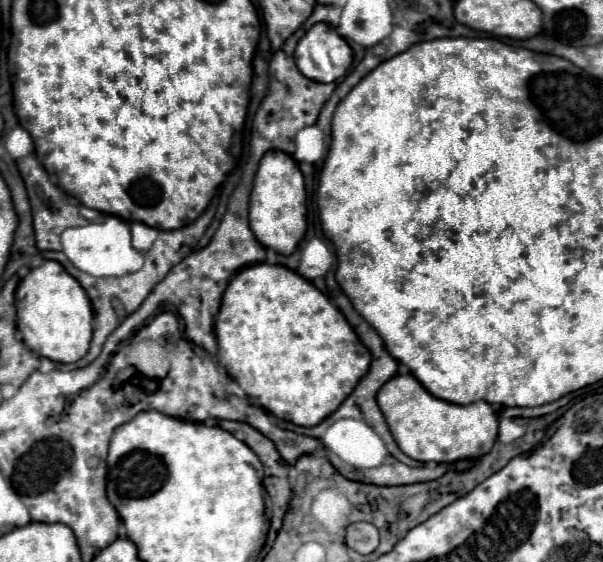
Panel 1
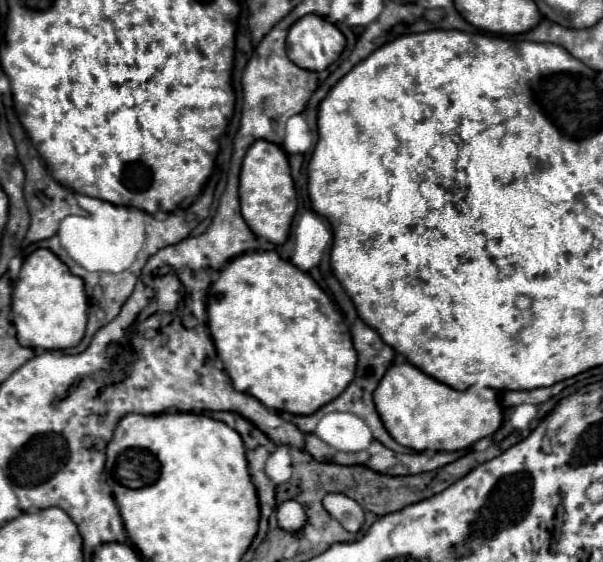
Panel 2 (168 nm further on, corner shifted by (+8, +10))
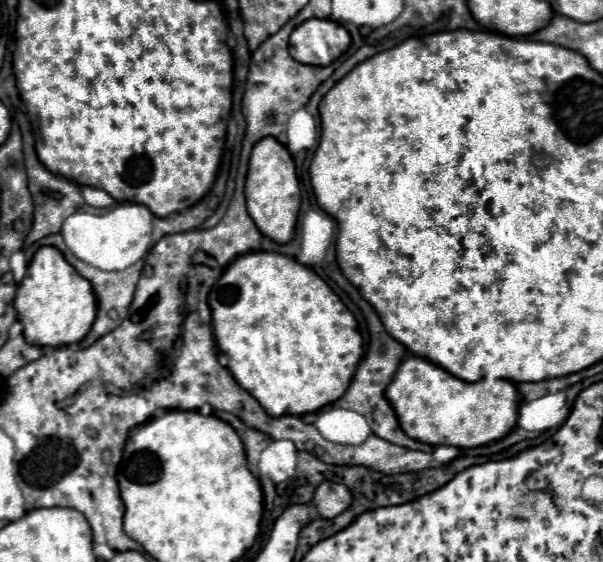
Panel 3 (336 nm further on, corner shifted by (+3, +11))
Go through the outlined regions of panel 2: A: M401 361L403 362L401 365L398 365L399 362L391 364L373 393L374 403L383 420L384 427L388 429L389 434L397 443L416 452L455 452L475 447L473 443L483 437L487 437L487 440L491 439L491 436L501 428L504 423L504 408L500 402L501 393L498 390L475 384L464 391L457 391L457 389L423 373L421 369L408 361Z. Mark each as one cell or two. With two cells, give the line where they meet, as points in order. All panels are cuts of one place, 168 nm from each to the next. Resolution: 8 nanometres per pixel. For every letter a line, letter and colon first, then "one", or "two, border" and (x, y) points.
A: one

